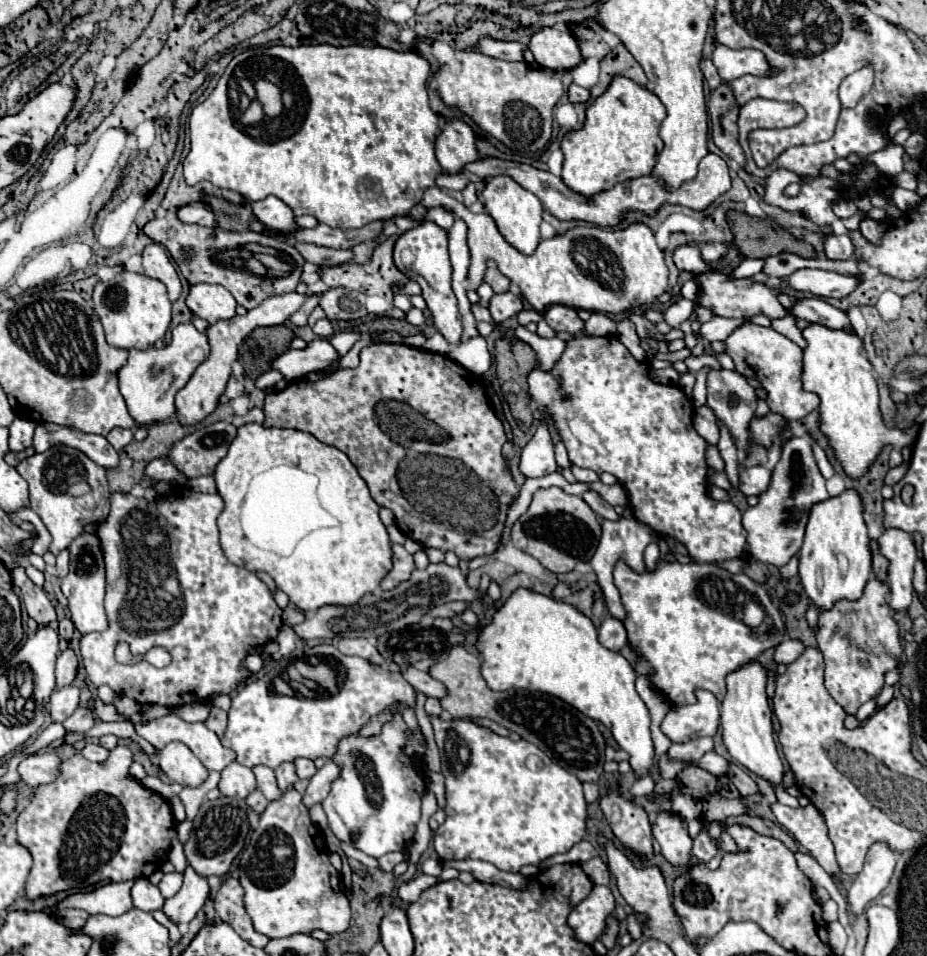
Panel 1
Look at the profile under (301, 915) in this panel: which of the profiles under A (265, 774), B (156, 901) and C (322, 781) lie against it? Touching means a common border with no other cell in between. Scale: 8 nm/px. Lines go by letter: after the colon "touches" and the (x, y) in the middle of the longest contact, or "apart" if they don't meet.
A: touches (277, 799)
B: apart
C: touches (304, 803)

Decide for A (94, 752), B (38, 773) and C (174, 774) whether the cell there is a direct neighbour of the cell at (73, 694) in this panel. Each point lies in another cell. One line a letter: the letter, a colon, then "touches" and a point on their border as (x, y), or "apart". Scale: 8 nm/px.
A: apart
B: apart
C: apart

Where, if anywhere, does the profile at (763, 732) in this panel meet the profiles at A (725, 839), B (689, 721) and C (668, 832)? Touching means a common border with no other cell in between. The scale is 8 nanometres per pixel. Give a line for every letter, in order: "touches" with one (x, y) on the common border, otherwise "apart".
A: apart
B: touches (719, 714)
C: apart

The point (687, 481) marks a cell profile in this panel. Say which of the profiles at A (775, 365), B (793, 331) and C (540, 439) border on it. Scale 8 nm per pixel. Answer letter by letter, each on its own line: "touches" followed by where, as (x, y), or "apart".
A: apart
B: apart
C: touches (543, 411)

